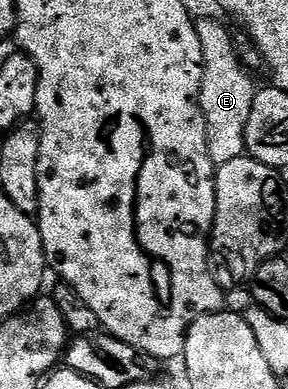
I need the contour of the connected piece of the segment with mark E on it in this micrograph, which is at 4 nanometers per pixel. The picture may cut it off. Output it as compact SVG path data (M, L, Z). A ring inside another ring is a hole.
M199 17L196 25L204 56L200 105L206 121L208 156L215 167L219 167L228 164L228 160L236 160L246 154L246 129L248 115L252 112L256 83L250 79L251 71L244 65L243 55L238 55L234 38L224 23L214 18Z

